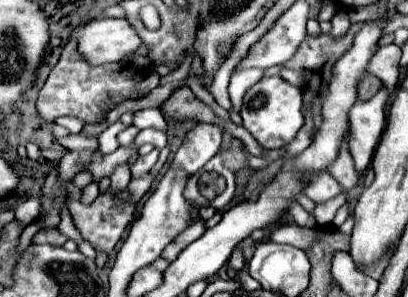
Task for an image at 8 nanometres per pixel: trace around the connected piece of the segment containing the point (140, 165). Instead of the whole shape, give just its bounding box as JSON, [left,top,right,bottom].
[131,149,159,178]

